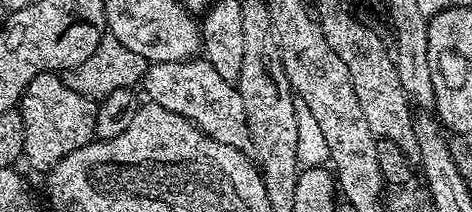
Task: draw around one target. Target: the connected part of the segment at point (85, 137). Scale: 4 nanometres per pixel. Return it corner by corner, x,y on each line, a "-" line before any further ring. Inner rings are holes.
44,72
31,81
21,96
19,111
25,135
23,160
33,168
54,168
71,150
79,150
97,135
97,104
83,94
75,94
56,72

